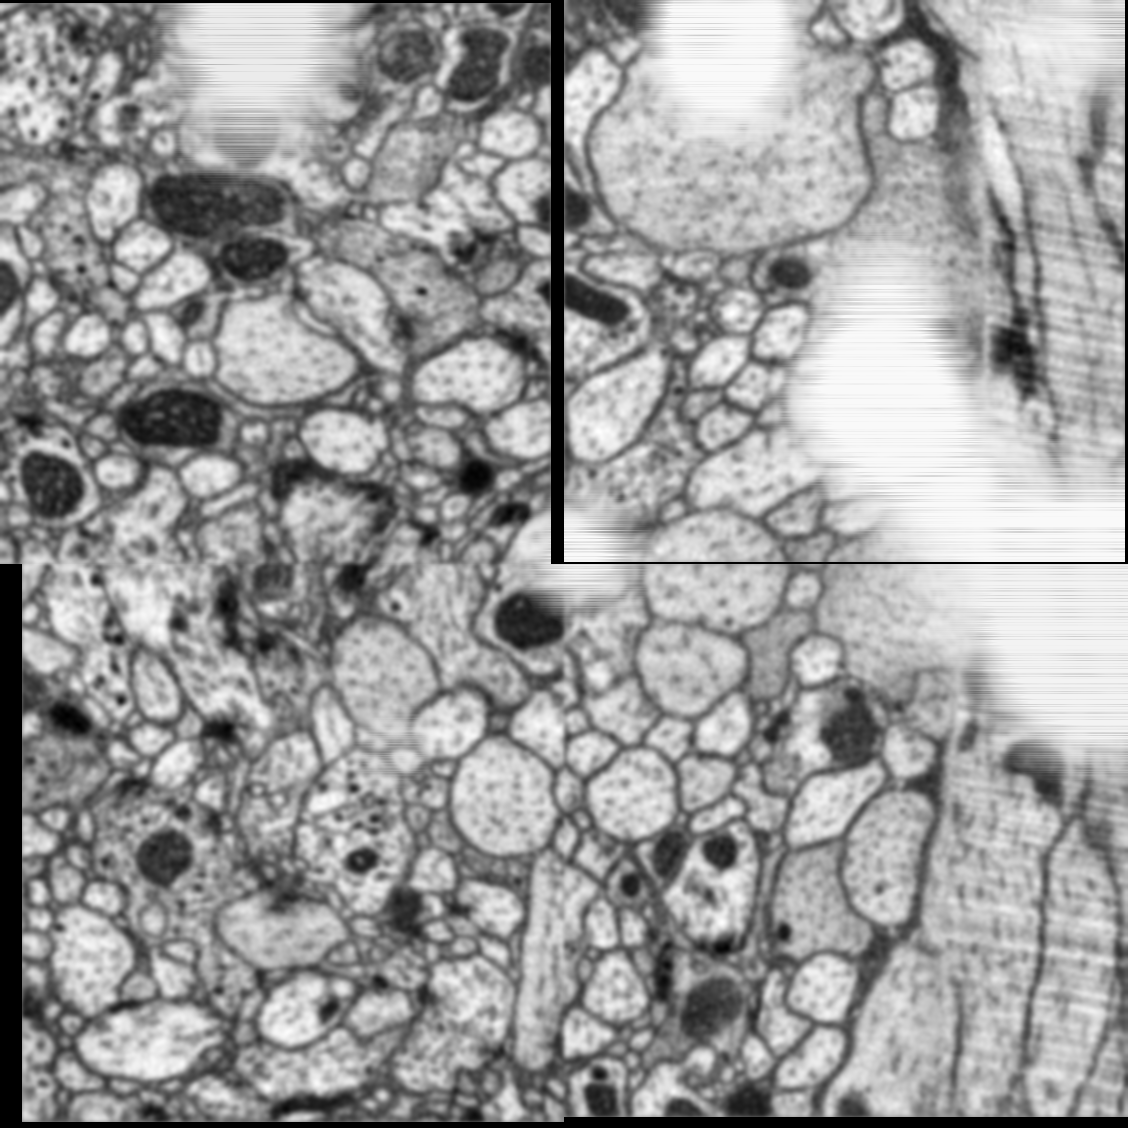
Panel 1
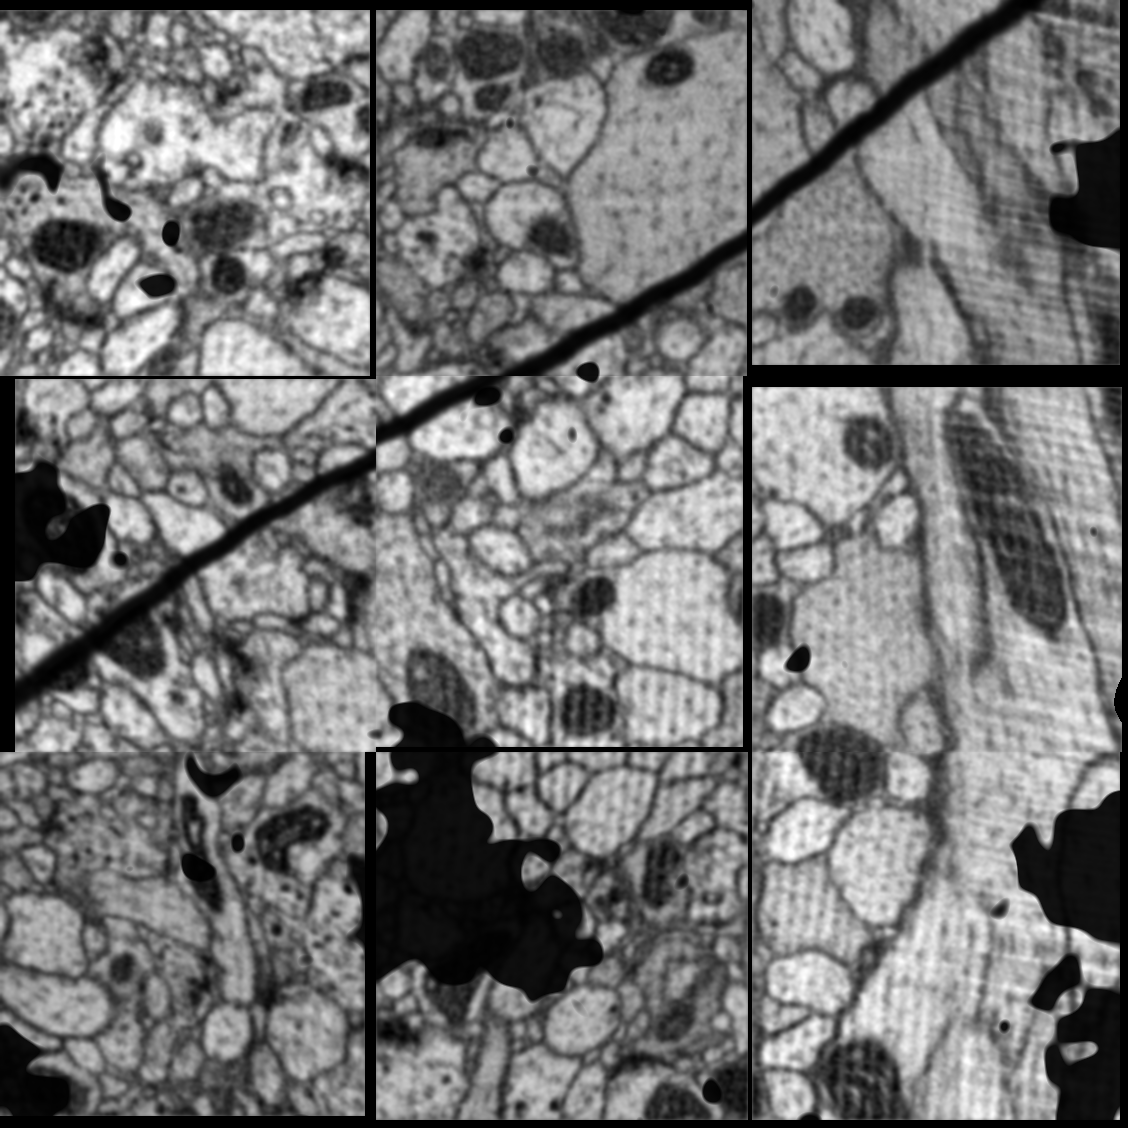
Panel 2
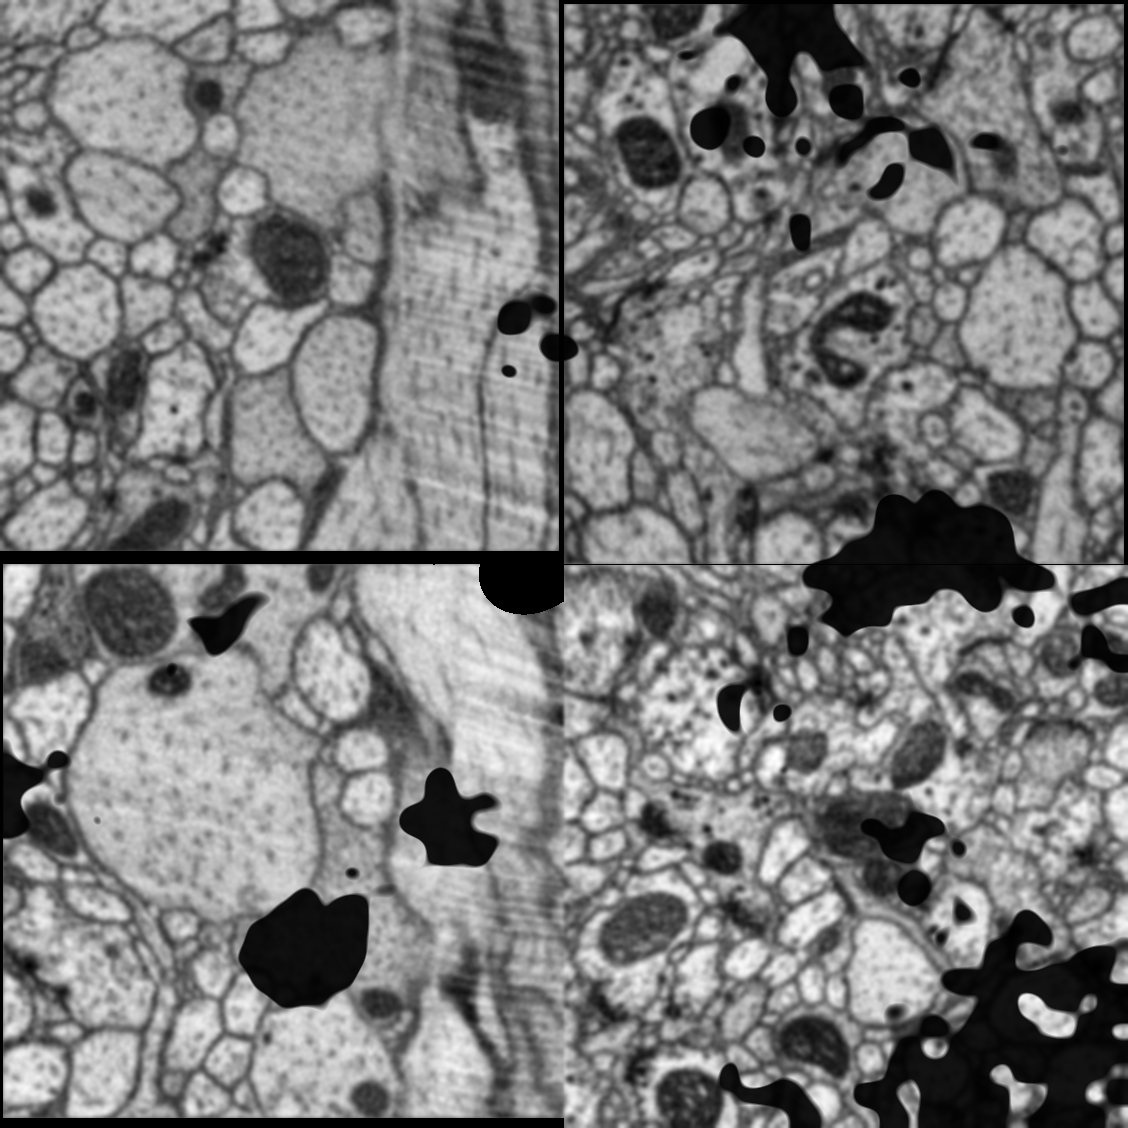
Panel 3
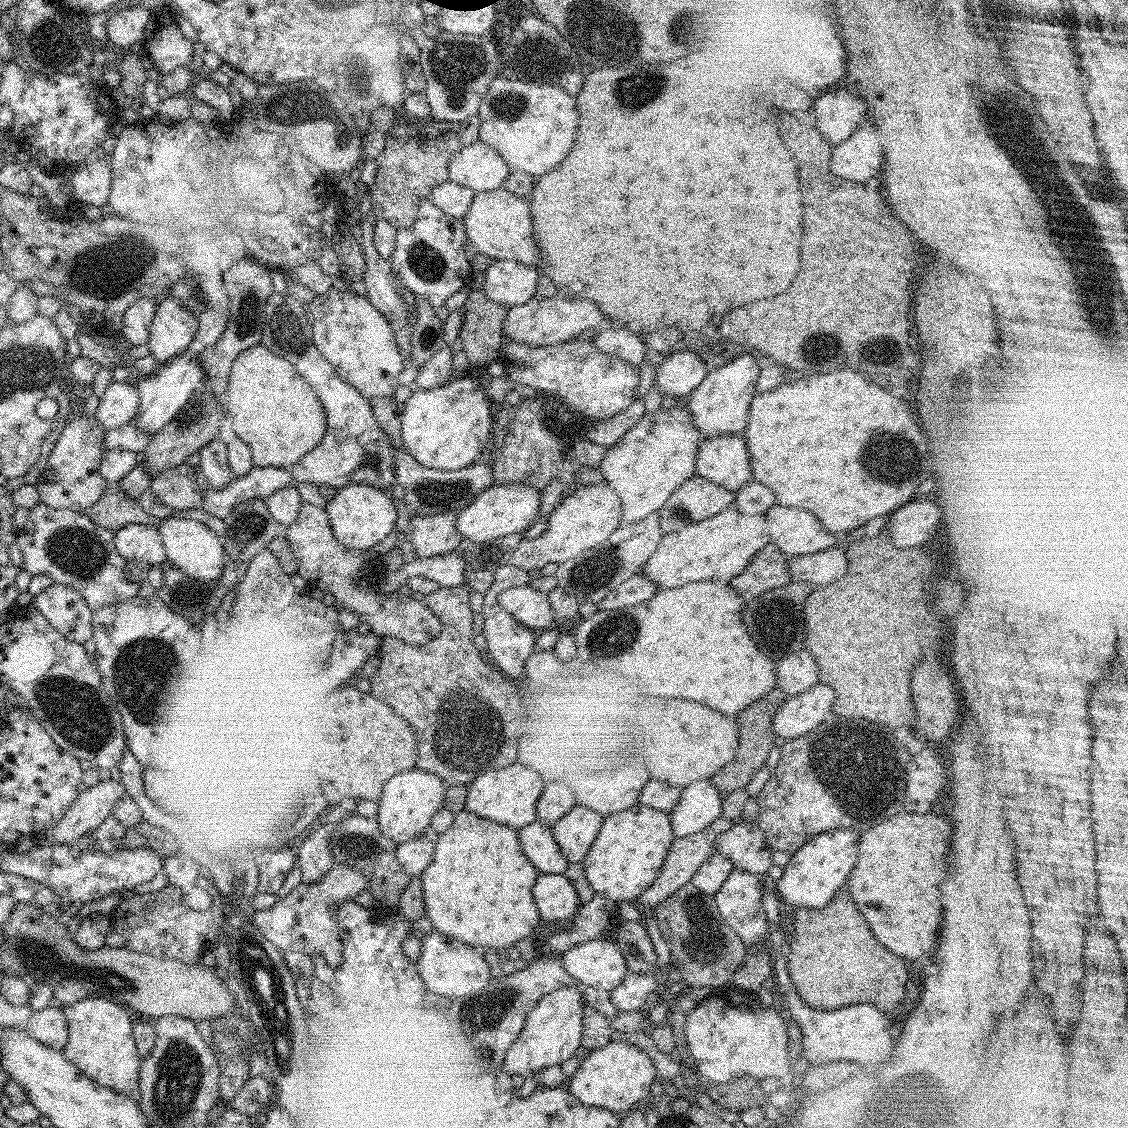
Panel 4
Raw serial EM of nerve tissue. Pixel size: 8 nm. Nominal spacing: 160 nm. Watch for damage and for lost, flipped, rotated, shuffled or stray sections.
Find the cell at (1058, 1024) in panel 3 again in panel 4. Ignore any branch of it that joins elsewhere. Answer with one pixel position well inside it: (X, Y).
(445, 427)

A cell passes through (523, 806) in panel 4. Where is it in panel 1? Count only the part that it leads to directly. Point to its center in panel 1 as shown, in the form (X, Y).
(545, 724)

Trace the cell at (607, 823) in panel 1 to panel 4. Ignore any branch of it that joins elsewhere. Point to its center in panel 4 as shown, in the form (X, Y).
(632, 845)

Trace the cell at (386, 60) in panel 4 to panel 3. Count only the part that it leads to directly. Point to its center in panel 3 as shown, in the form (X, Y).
(1051, 594)

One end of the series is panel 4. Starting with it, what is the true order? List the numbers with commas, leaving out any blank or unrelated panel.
4, 2, 3, 1

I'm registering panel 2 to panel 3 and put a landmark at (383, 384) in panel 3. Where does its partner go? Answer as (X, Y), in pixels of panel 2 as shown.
(945, 873)

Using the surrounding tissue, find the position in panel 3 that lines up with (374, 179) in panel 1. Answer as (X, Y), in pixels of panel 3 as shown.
(1019, 779)

